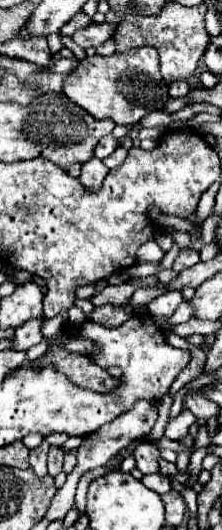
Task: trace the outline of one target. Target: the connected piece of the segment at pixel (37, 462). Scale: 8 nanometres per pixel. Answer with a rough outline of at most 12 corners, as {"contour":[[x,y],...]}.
{"contour":[[43,441],[29,455],[33,471],[45,477],[49,443]]}

